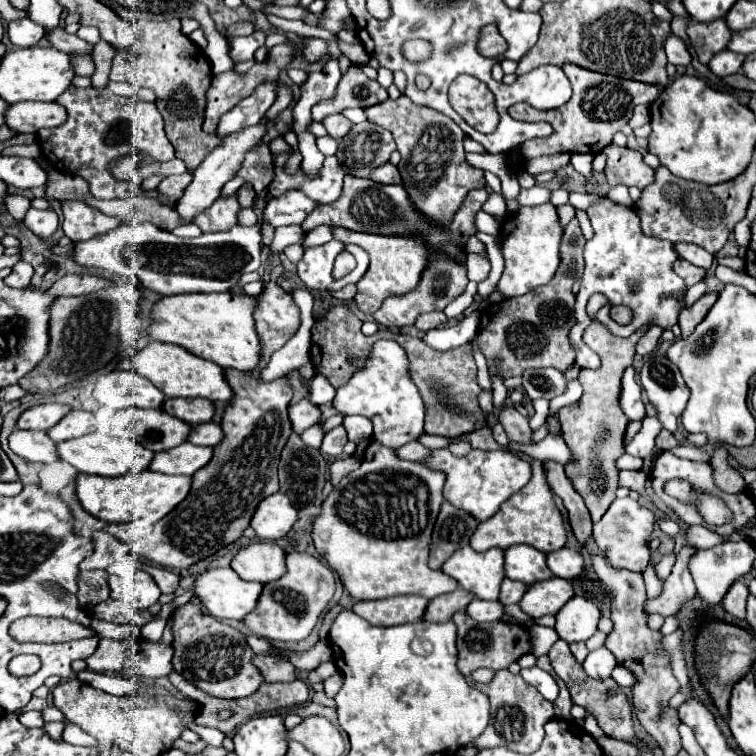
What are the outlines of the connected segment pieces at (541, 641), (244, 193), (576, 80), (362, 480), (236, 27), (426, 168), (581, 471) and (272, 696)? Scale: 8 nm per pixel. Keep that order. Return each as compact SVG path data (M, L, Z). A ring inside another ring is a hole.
M534 625L532 629L530 629L530 635L532 635L532 653L536 655L536 657L540 657L540 655L546 655L548 651L550 651L550 647L552 647L552 643L556 641L556 631L554 629L546 629L546 627L540 627L540 625Z
M246 183L246 185L240 187L238 199L240 199L240 205L242 205L242 207L252 207L254 197L256 197L256 191L254 191L254 187L252 187L250 183Z
M562 67L566 77L572 81L574 95L572 99L554 109L554 111L534 111L534 107L518 103L508 109L508 113L514 119L522 121L546 121L554 127L554 133L548 139L534 139L526 141L526 147L520 147L524 153L524 159L530 161L534 157L542 155L556 155L556 153L600 153L604 147L612 143L612 137L616 131L620 131L632 117L632 111L636 105L650 105L656 95L664 89L662 85L650 85L642 81L630 81L630 79L620 79L612 75L602 75L594 71L584 71L580 67Z
M376 439L370 441L368 447L372 447L372 457L362 461L360 469L344 477L334 487L330 497L324 501L322 513L316 517L312 529L316 551L340 575L344 587L356 599L384 599L384 597L410 595L410 593L422 595L426 599L434 599L442 593L454 591L458 587L456 579L428 567L430 535L440 505L444 501L442 487L446 475L432 467L426 467L424 463L400 459L394 449L384 447Z
M240 21L240 23L232 23L228 29L226 29L226 39L228 39L228 49L232 47L232 39L234 37L244 37L244 35L252 35L254 33L254 23L250 21Z
M406 95L400 99L386 99L376 107L368 107L366 115L372 123L386 127L398 145L402 161L398 171L402 175L402 183L416 205L416 209L428 215L438 225L448 225L452 215L458 211L464 195L470 189L486 187L484 171L466 163L466 153L462 147L464 131L440 111L434 111L424 105L412 103ZM424 137L424 147L420 147L420 139Z
M592 323L583 335L584 342L600 355L602 365L596 371L580 371L580 383L584 395L578 407L560 409L560 425L566 439L566 445L572 453L572 461L566 463L566 477L572 481L574 489L582 495L592 521L598 521L610 503L616 499L618 489L618 467L616 459L624 453L624 433L628 427L628 417L620 407L620 381L626 367L632 365L636 355L638 339L648 331L648 325L642 325L634 335L620 339L608 333L600 323Z
M176 671L170 673L170 681L172 681L172 685L174 685L180 693L184 693L188 699L194 699L194 701L200 703L201 706L198 709L197 716L195 715L197 725L220 729L220 731L226 733L226 735L232 733L236 727L240 727L242 723L246 723L248 719L252 719L252 717L256 717L256 715L270 713L270 711L292 709L292 707L298 707L298 705L306 703L308 697L310 697L310 687L308 687L304 681L300 681L300 679L296 679L296 681L292 681L292 683L262 683L256 693L252 693L252 695L248 695L248 697L244 697L244 699L218 699L218 697L212 697L212 695L200 691L196 685L188 683L188 681L186 681L182 675L178 675ZM220 709L230 709L230 711L234 711L232 719L228 719L226 723L220 721L220 719L216 719L216 711L220 711Z

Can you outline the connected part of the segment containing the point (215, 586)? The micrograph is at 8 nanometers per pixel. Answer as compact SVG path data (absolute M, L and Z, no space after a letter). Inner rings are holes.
M228 567L210 569L200 575L192 593L216 619L242 621L248 613L256 609L262 587L262 583L240 579L238 573Z

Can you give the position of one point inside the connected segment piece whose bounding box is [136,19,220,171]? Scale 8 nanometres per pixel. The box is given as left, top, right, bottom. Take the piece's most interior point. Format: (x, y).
(171, 65)

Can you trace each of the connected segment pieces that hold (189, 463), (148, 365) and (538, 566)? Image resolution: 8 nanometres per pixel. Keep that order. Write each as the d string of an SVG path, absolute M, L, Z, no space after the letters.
M182 443L180 447L160 451L150 463L152 471L172 475L194 475L212 459L212 447L200 447L194 443Z
M150 341L142 351L134 355L134 363L136 371L152 379L152 383L156 383L156 387L160 387L160 391L164 391L164 395L168 397L206 397L212 401L230 401L234 395L234 389L220 365L200 359L174 343Z
M510 547L504 551L506 563L506 577L514 579L514 577L522 577L518 581L532 585L544 579L552 577L552 571L546 565L546 555L542 551L536 551L534 547Z

